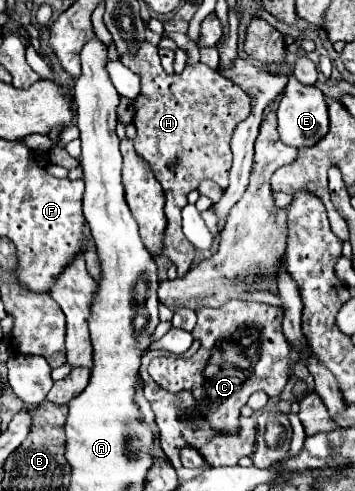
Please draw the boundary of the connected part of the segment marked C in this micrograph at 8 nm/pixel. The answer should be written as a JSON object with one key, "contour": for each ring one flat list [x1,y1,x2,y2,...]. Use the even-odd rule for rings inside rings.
{"contour":[[228,301,218,309,200,307,196,315,198,323,192,335,202,343,200,349,188,359,156,357,152,359,148,373,166,391,172,393,176,393,176,389,192,391,208,423,224,427,228,431,236,431,240,409,254,391,262,389,270,397,276,397,288,383,290,347,280,329,282,311,278,307,268,307,264,303]]}

